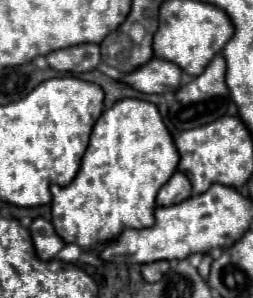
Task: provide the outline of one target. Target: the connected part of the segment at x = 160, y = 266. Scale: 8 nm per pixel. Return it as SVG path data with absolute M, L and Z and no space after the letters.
M154 261L154 263L142 265L142 275L146 281L160 281L160 277L164 277L168 269L170 269L168 261Z

